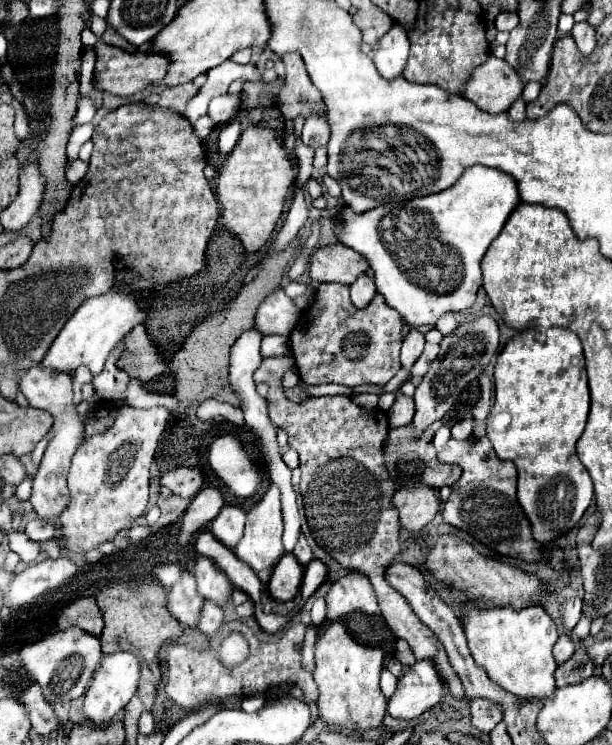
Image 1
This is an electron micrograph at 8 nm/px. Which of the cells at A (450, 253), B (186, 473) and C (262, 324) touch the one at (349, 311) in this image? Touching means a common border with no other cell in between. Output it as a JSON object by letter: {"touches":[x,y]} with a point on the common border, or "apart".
{"A":{"touches":[391,306]},"B":"apart","C":{"touches":[296,324]}}

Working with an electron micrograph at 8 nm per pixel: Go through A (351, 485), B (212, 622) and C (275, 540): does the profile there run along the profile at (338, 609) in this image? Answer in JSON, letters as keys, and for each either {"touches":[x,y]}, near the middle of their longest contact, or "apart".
{"A":{"touches":[371,586]},"B":"apart","C":"apart"}

